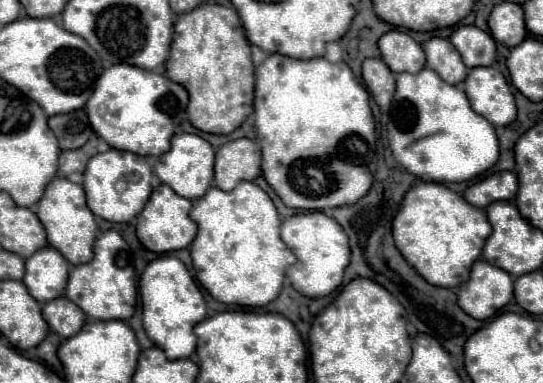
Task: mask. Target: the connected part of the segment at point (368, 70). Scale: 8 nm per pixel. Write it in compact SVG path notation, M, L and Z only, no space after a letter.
M366 58L362 64L362 76L368 92L382 110L390 108L392 96L396 92L396 76L382 58Z

